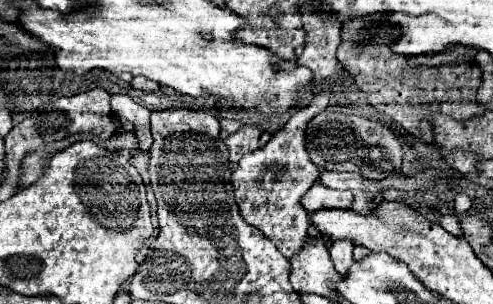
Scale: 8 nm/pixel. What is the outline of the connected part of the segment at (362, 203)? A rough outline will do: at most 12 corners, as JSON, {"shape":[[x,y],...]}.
{"shape":[[357,191],[351,203],[351,209],[357,213],[373,211],[381,201],[365,197],[365,193]]}

